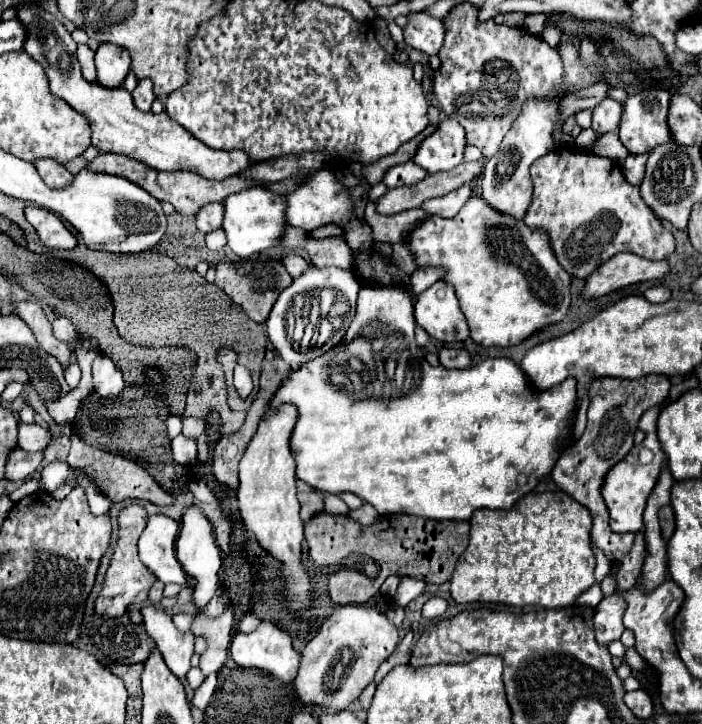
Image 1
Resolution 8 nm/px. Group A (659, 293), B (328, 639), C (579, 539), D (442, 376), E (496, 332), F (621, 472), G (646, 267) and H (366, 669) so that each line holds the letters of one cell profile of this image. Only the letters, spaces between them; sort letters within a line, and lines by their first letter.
A
B H
C
D
E
F
G

